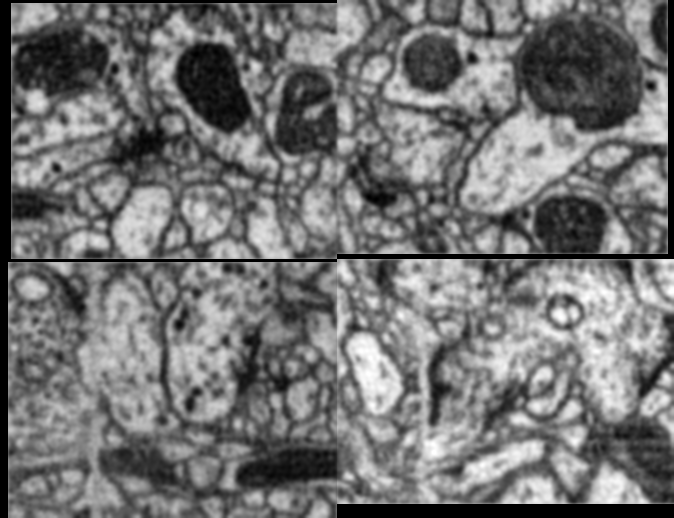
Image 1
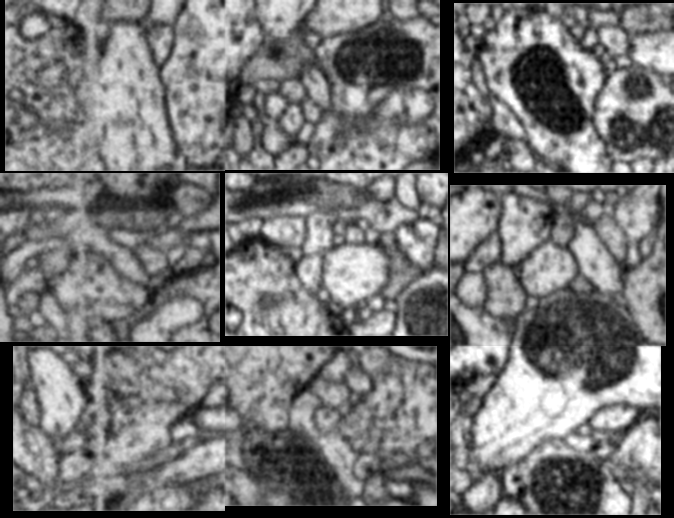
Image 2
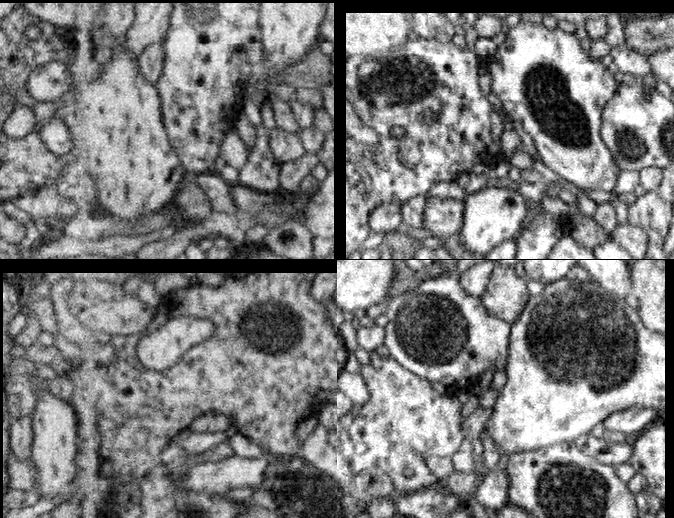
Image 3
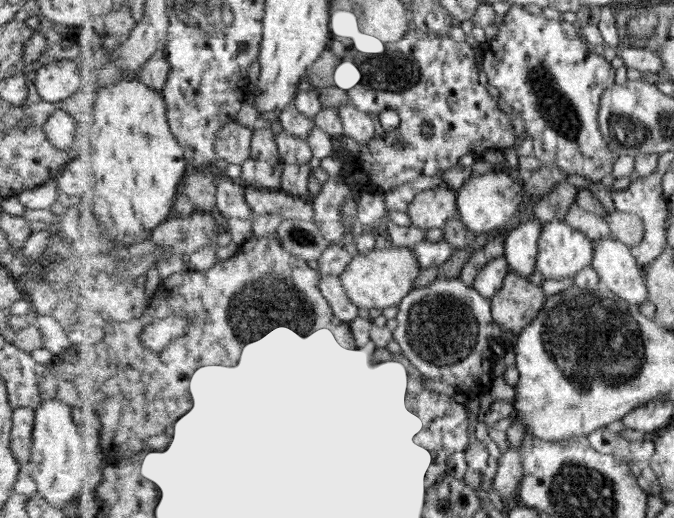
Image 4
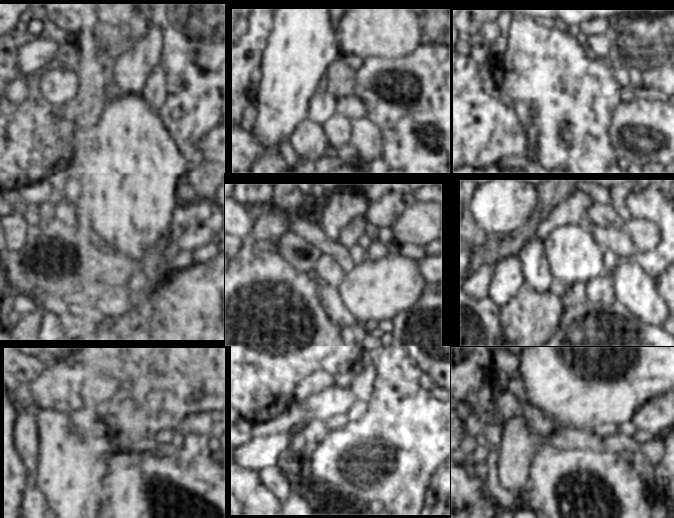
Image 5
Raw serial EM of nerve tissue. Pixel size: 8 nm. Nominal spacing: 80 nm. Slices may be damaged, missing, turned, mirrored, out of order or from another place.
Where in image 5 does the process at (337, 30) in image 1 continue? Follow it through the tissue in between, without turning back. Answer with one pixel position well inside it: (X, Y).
(377, 290)

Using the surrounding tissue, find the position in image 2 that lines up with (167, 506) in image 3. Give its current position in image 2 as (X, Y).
(177, 486)

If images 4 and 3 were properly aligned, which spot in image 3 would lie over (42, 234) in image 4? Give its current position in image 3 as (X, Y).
(39, 237)

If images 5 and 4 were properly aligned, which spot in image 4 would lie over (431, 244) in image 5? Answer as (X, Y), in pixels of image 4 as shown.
(439, 233)

